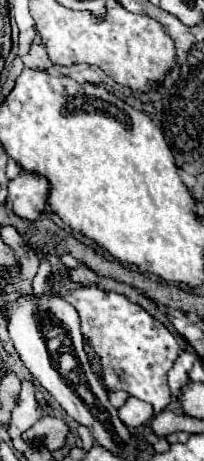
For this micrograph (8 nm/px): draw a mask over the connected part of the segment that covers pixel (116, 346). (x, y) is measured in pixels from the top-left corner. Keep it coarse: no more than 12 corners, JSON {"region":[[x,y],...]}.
{"region":[[118,292],[58,296],[80,314],[104,390],[172,402],[176,338]]}

